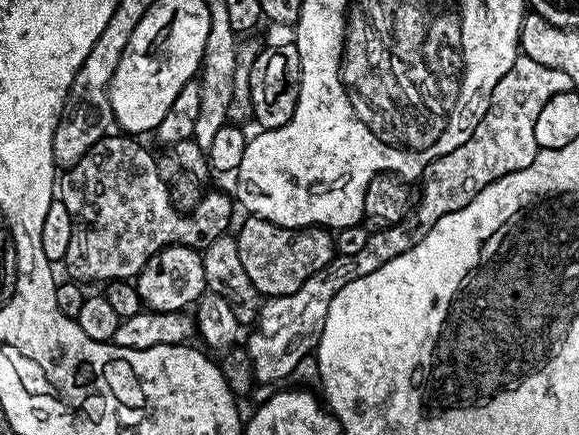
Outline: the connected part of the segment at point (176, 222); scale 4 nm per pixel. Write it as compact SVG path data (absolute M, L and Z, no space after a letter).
M111 135L100 139L86 152L84 159L80 159L70 169L65 170L60 177L60 199L68 207L68 211L74 216L74 226L72 227L72 243L68 243L68 251L66 252L66 260L64 268L67 269L69 276L75 282L87 283L86 281L102 281L101 283L109 283L111 281L124 281L127 279L137 278L138 272L152 260L161 249L167 249L170 245L183 245L189 249L197 249L199 251L207 249L212 243L216 243L216 239L227 236L230 225L230 220L234 217L234 209L236 210L235 202L226 193L210 193L207 192L198 201L198 206L193 211L183 211L178 209L172 203L170 198L170 187L165 181L161 180L156 175L155 154L150 154L144 146L141 145L141 140L135 139L130 135Z

